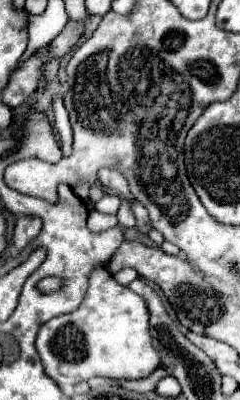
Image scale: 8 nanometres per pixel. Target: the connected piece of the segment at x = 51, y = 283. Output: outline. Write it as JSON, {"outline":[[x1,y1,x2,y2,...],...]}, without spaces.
{"outline":[[59,277,41,279,41,281,37,283,37,289,39,289,41,293,53,293,53,291,57,291,57,289,59,289,59,283,63,283]]}

